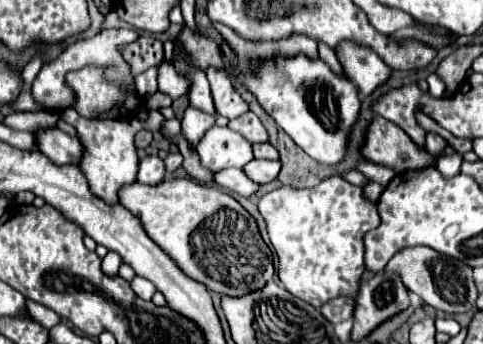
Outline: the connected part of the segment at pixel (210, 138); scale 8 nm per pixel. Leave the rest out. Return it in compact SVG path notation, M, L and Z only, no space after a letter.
M227 126L209 128L201 138L201 142L197 144L197 154L201 166L209 168L211 172L221 172L227 168L243 168L255 158L251 144L237 132L229 130Z

